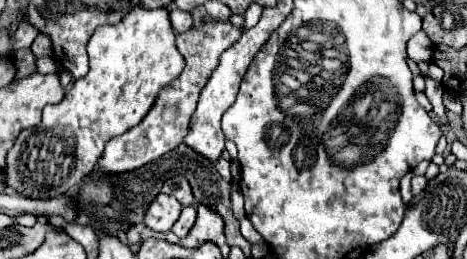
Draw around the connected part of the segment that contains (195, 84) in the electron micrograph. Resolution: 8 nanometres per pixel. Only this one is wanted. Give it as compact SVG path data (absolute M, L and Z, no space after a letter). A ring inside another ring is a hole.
M207 20L201 26L193 26L191 30L177 34L175 46L179 48L181 56L185 58L183 72L179 74L179 78L175 78L171 84L167 84L167 88L163 88L163 92L159 92L151 112L147 112L147 116L141 120L139 126L127 130L121 136L115 136L107 142L105 152L99 158L95 172L103 172L103 174L133 172L135 168L141 168L141 166L161 158L163 154L175 150L181 144L181 140L187 136L191 114L195 112L203 86L207 84L211 72L219 64L219 56L223 54L225 48L233 46L241 38L241 34L243 34L243 28L237 28L231 22L223 22L223 20Z

